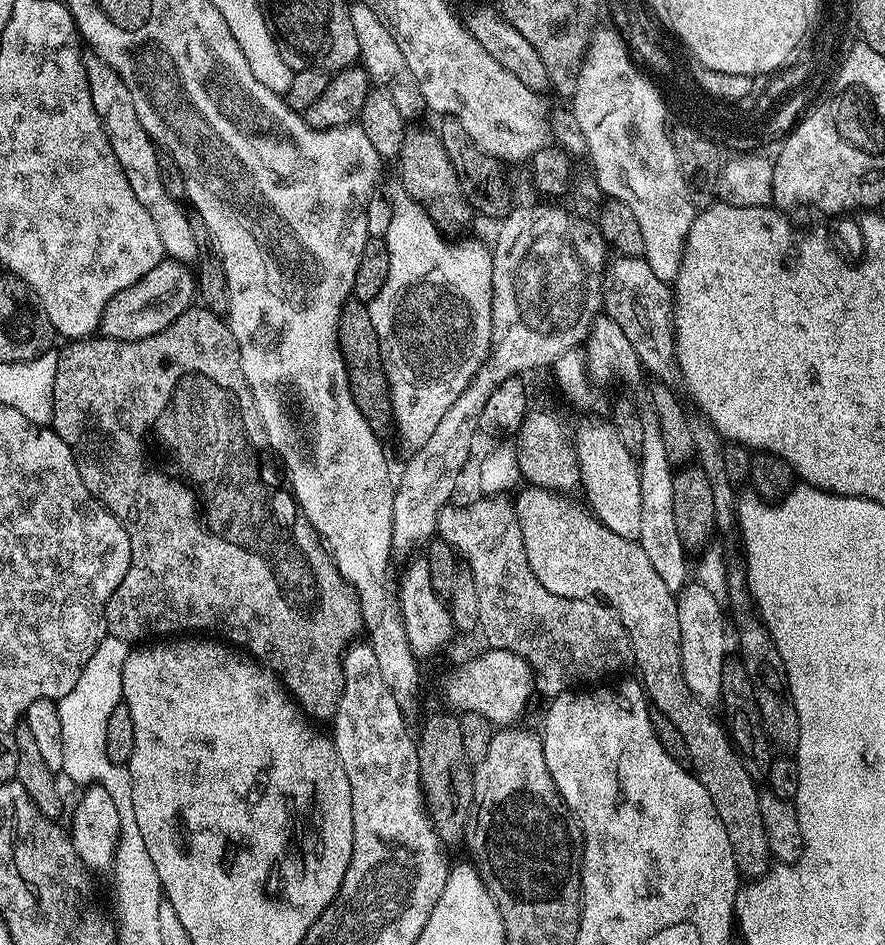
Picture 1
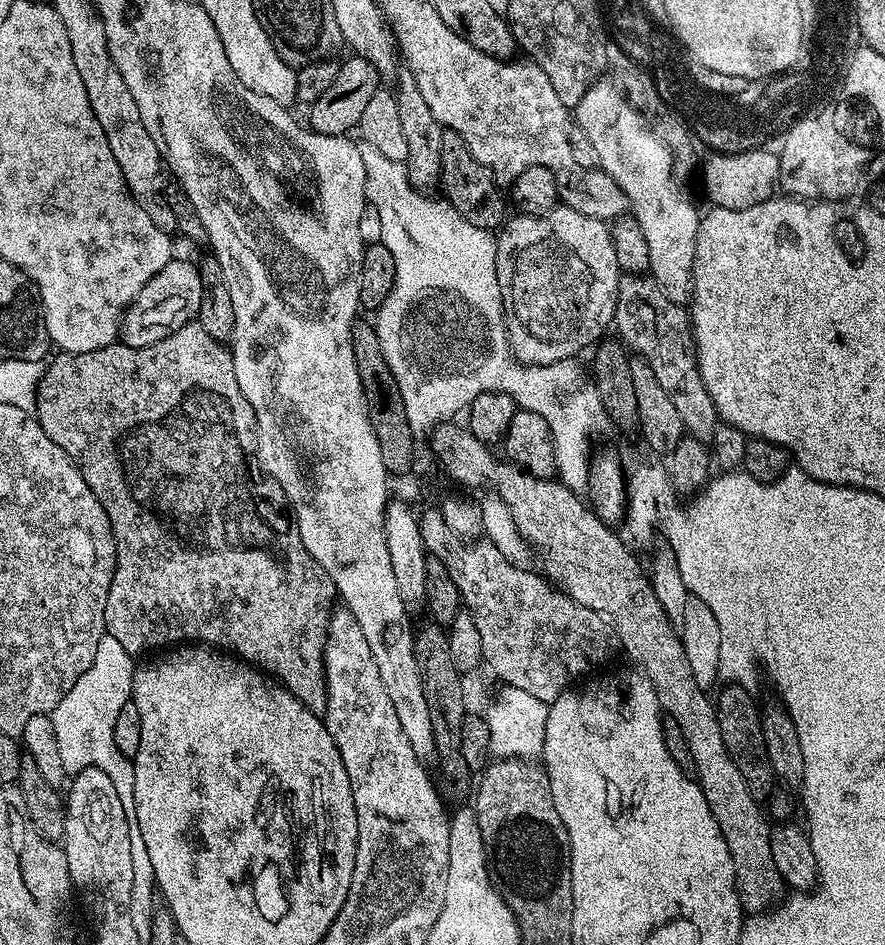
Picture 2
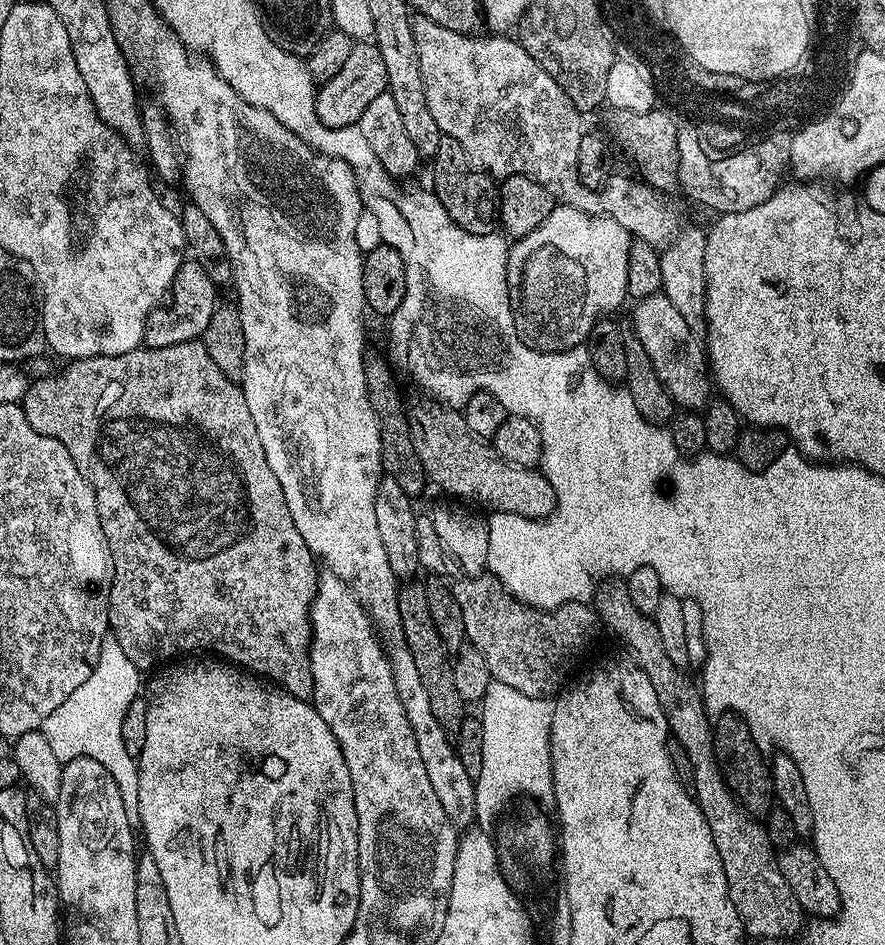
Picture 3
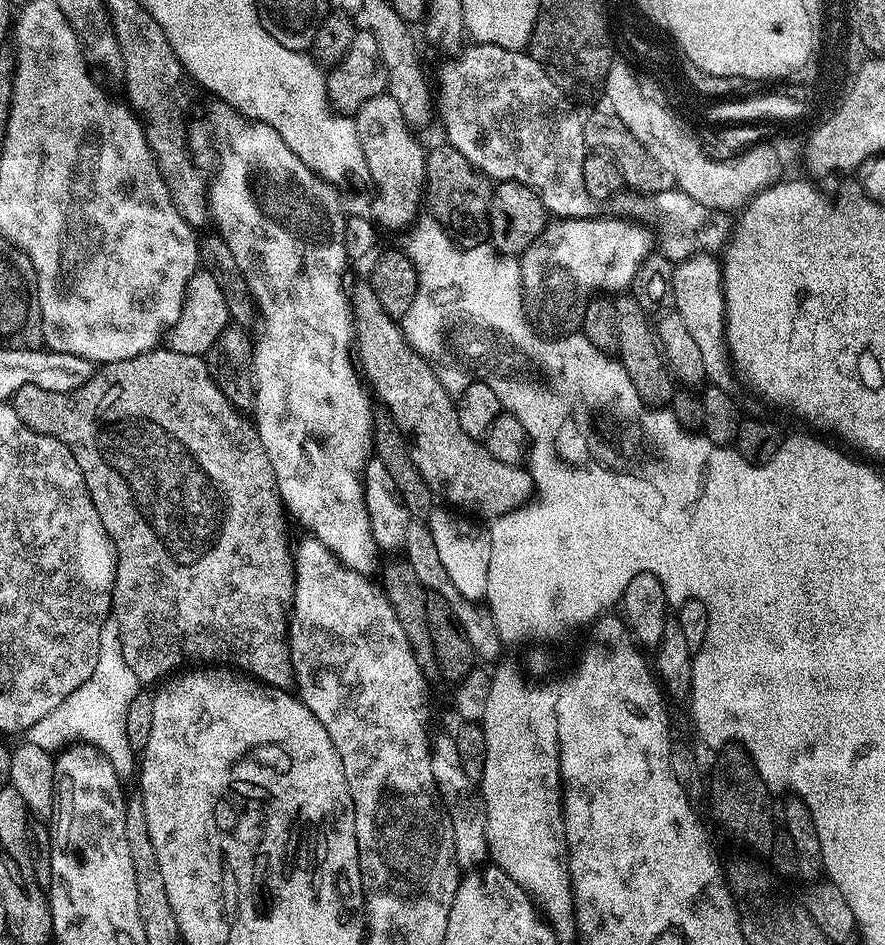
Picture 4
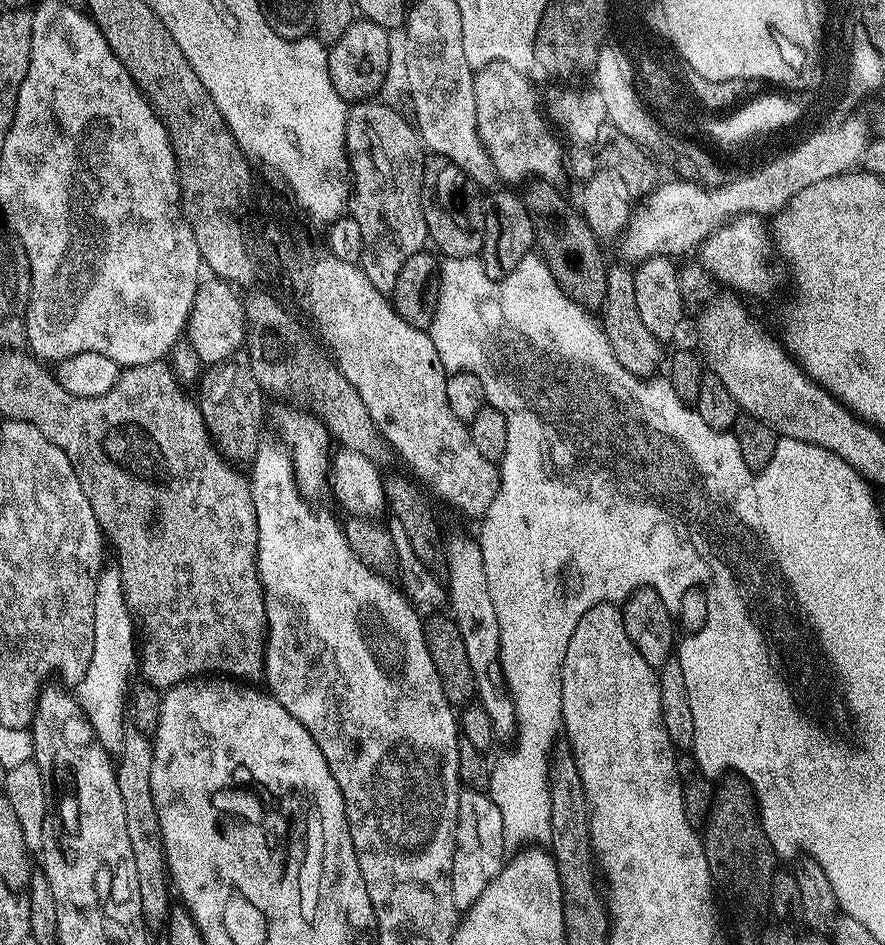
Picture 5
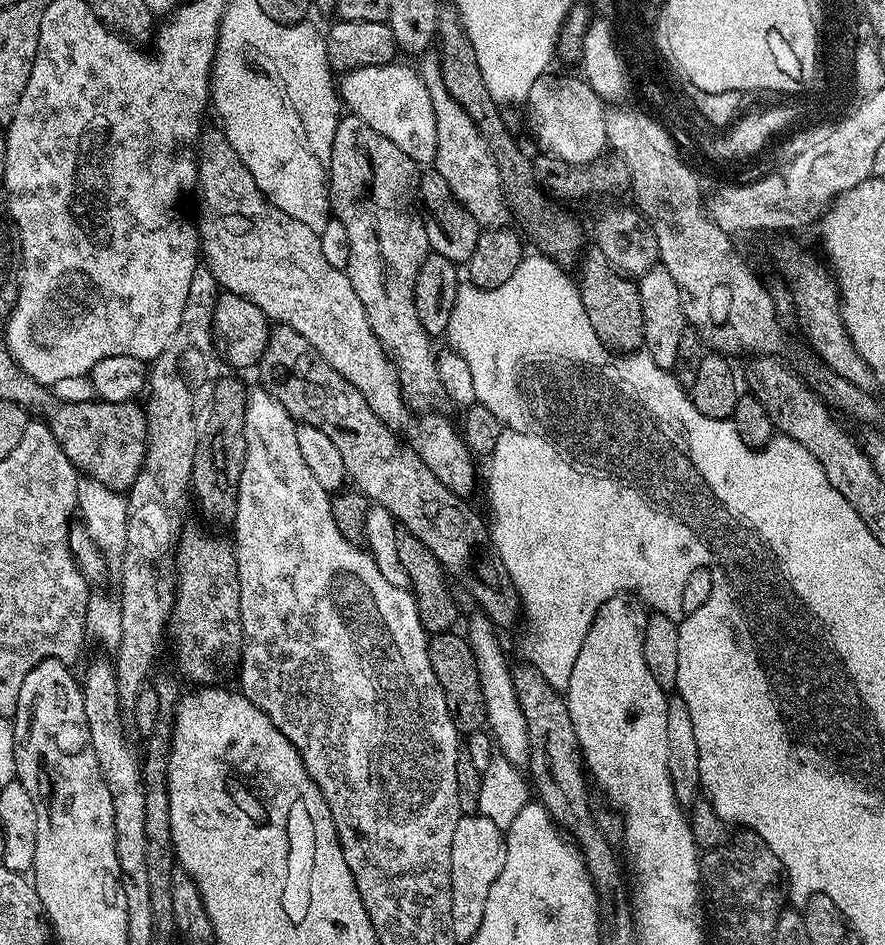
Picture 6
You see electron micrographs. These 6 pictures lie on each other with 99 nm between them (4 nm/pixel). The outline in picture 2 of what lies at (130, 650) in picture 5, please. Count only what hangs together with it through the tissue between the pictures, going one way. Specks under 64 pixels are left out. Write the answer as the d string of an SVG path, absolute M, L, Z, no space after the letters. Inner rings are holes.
M107 634L101 636L98 650L94 653L94 662L90 662L86 674L82 674L82 678L70 686L62 702L58 702L58 706L50 713L65 773L75 774L83 768L102 770L102 774L114 782L114 790L118 790L125 798L132 794L134 770L132 760L123 756L118 746L114 746L112 727L122 706L126 706L132 699L132 679L137 670L132 660L133 653L128 652L126 646L118 642L118 638Z

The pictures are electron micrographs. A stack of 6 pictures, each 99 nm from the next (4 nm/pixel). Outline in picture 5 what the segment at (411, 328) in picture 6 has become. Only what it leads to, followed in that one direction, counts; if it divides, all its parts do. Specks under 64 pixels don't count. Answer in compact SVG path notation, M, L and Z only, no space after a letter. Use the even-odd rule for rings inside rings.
M371 99L349 107L344 151L350 173L350 214L362 230L359 265L379 292L390 294L406 258L425 251L429 243L422 203L426 149L409 121L376 103Z

